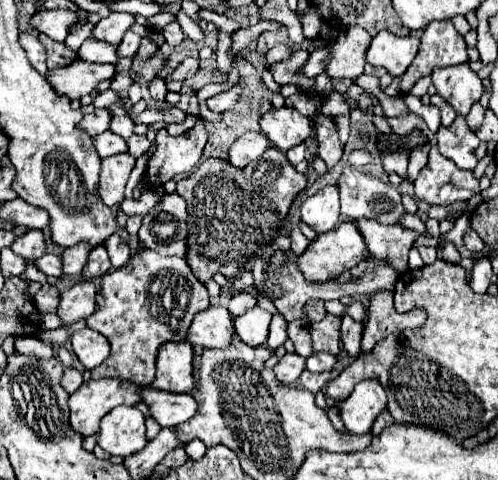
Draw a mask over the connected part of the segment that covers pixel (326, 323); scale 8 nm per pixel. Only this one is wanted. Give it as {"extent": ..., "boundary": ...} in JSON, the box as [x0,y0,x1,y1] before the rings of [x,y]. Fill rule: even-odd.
{"extent":[311,314,341,356],"boundary":[[[327,314],[321,322],[311,324],[311,338],[313,338],[313,352],[329,352],[333,356],[341,354],[341,318]]]}

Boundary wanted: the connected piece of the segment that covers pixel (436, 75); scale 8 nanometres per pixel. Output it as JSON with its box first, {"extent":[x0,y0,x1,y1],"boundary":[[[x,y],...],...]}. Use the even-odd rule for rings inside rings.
{"extent":[433,62,481,114],"boundary":[[[469,62],[461,66],[447,66],[433,70],[433,84],[437,94],[443,96],[459,114],[467,114],[471,104],[481,98],[481,78],[469,68]]]}

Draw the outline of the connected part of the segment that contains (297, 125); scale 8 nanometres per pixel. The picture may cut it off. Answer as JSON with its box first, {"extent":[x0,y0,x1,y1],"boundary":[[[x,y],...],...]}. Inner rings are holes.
{"extent":[261,106,317,152],"boundary":[[[287,106],[261,116],[261,132],[281,152],[287,152],[297,144],[303,144],[305,138],[309,138],[309,134],[315,132],[315,128],[317,126],[313,120],[299,114],[295,108]]]}

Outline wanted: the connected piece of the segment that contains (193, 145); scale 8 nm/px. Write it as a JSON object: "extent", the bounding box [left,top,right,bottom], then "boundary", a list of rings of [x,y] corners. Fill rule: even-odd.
{"extent":[145,120,207,184],"boundary":[[[203,120],[183,132],[181,136],[169,136],[165,128],[157,130],[157,152],[149,160],[145,176],[147,184],[163,184],[177,174],[187,174],[199,162],[207,142],[207,130]]]}

